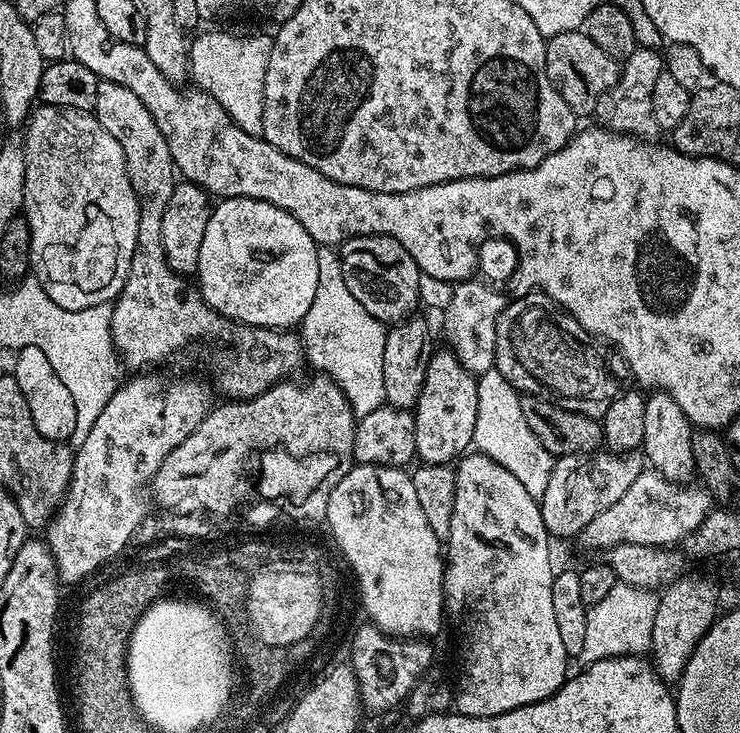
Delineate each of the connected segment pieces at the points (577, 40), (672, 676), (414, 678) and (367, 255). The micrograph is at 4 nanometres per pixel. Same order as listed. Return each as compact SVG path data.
M582 30L575 32L560 32L556 36L549 36L546 40L546 74L562 94L562 102L570 106L577 117L595 113L598 106L598 98L606 94L618 82L621 65L610 54L604 53Z
M684 579L674 580L659 593L657 613L654 617L650 660L660 679L665 682L679 681L688 655L694 645L710 631L721 611L720 588L714 581Z
M374 625L356 637L352 673L356 676L357 694L363 711L388 712L405 703L412 687L421 683L424 671L432 664L432 648L424 638L388 636Z
M349 236L343 243L344 245L339 245L338 255L342 266L342 279L346 281L350 294L354 294L354 298L358 298L358 302L362 302L362 306L366 306L366 310L370 310L370 314L374 314L374 318L381 320L385 326L409 319L415 313L412 311L420 304L418 286L422 273L414 258L406 254L406 246L389 236Z

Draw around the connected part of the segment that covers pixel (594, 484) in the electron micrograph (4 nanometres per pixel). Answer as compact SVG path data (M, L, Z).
M596 452L582 456L566 455L557 457L552 465L550 479L545 494L538 502L542 522L549 537L575 537L586 526L586 522L598 518L606 506L614 506L618 498L630 488L638 474L645 469L641 453Z

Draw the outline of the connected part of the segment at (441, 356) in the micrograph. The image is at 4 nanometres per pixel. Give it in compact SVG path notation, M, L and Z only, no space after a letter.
M451 350L443 351L433 351L430 366L426 370L426 382L422 382L422 394L414 409L416 418L414 422L414 446L417 457L425 464L451 465L457 458L463 457L473 447L472 435L478 418L477 377L464 369L462 362L458 362L458 358Z

